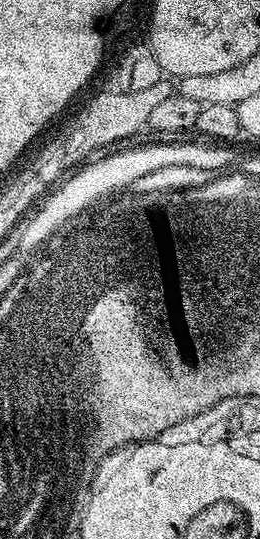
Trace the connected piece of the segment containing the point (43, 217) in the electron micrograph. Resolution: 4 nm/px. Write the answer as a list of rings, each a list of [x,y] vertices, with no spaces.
[[[200,140],[197,141],[185,141],[182,145],[137,145],[134,149],[125,149],[122,153],[113,153],[110,157],[101,157],[98,161],[90,160],[88,163],[82,164],[77,170],[82,169],[79,170],[74,177],[67,178],[49,198],[46,196],[44,198],[44,201],[46,200],[45,206],[43,206],[33,218],[30,216],[28,220],[24,222],[28,235],[31,239],[36,239],[39,236],[55,231],[59,227],[59,223],[65,222],[65,220],[77,213],[79,209],[85,207],[88,202],[96,199],[97,193],[105,193],[105,189],[113,189],[113,185],[125,185],[125,181],[133,181],[133,177],[141,177],[141,173],[149,173],[149,169],[175,167],[176,165],[182,165],[183,167],[199,167],[210,171],[216,171],[216,169],[223,169],[219,171],[225,171],[229,169],[227,167],[233,161],[233,153],[229,150],[232,148],[230,148],[228,144],[202,143]]]

